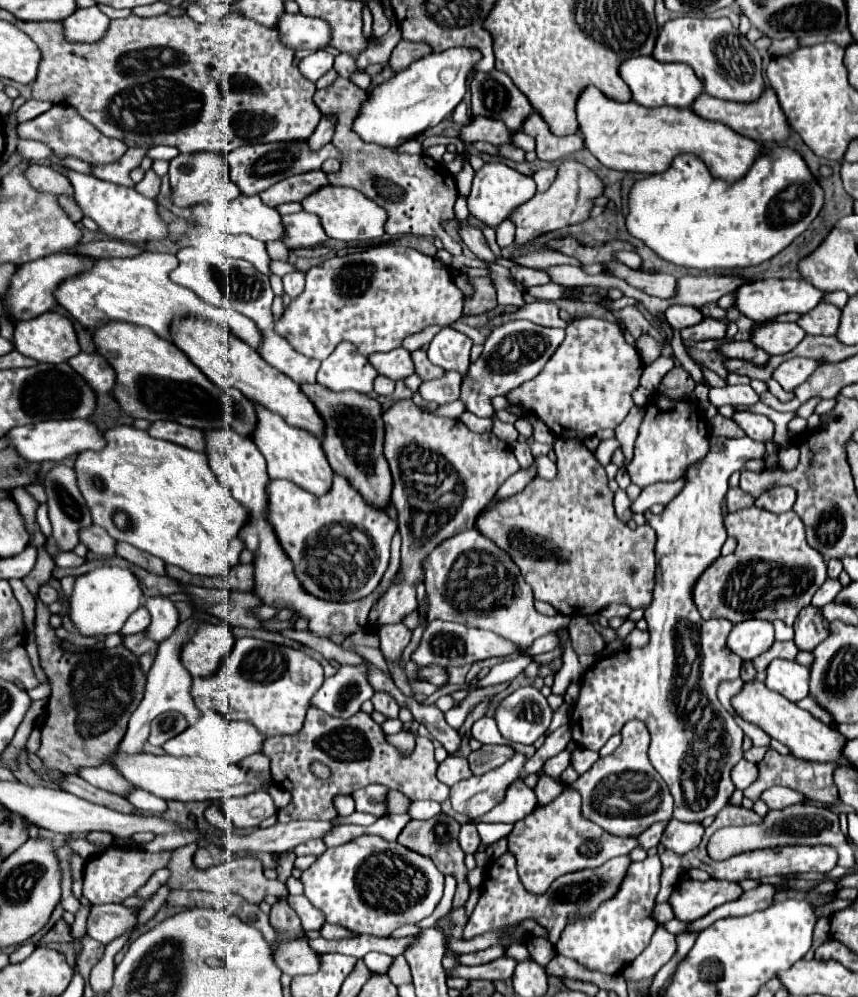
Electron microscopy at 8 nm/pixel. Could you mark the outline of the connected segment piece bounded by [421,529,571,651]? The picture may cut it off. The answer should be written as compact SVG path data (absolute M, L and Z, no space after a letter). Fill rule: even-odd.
M477 529L461 531L459 535L453 535L445 541L441 541L421 563L423 567L423 585L427 589L427 623L441 619L441 621L457 621L467 627L475 629L489 629L505 639L511 639L513 643L519 643L519 649L525 651L537 637L547 635L555 631L557 627L568 627L571 617L557 613L555 617L539 615L533 607L533 593L531 587L527 587L521 571L511 563L511 557L505 551L499 551L489 539L483 539Z

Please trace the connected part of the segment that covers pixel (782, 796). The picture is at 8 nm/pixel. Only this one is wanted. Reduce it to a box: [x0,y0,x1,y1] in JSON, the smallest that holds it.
[761,787,807,809]

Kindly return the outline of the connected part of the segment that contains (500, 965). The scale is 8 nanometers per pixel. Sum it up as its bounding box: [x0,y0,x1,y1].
[449,957,517,981]

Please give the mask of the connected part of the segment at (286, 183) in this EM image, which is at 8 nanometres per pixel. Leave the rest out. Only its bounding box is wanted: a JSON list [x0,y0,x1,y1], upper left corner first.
[261,171,329,207]

